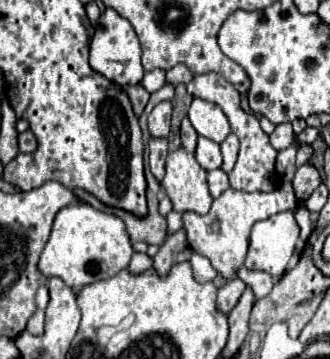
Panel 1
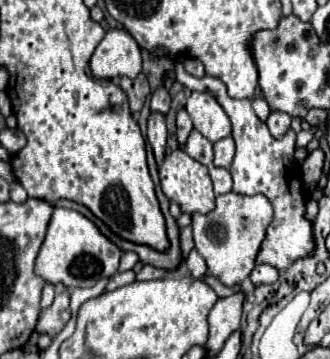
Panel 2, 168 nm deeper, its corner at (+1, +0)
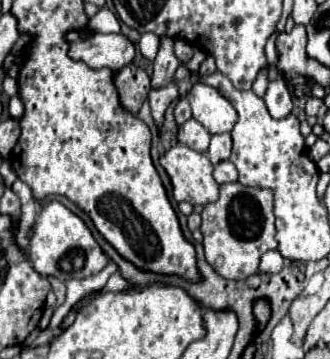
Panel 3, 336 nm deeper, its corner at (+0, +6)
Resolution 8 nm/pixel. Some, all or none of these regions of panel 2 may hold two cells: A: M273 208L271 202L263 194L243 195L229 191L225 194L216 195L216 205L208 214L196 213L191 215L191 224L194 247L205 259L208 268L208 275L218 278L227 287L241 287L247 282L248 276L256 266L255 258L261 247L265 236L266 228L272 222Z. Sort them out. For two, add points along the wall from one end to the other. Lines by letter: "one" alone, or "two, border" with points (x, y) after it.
A: one

